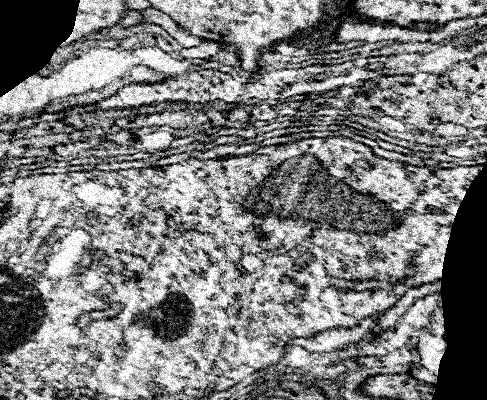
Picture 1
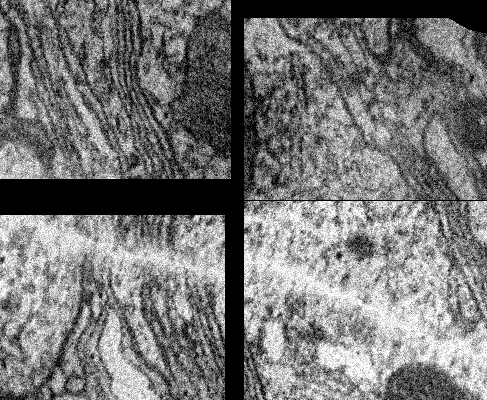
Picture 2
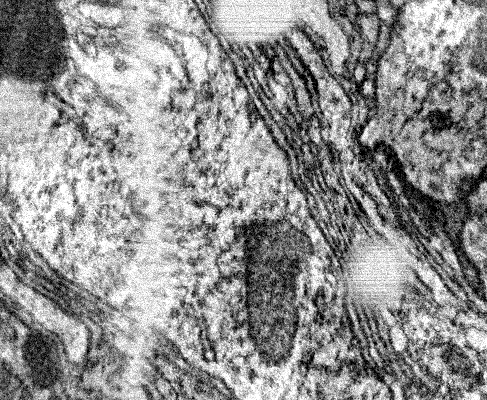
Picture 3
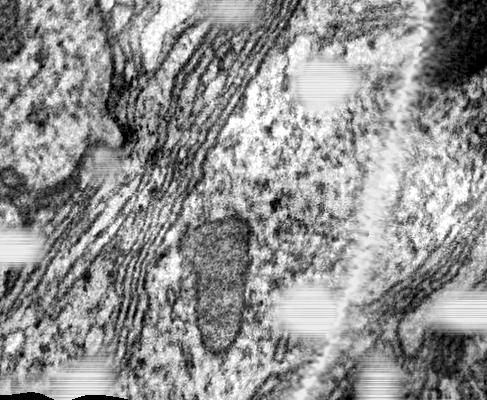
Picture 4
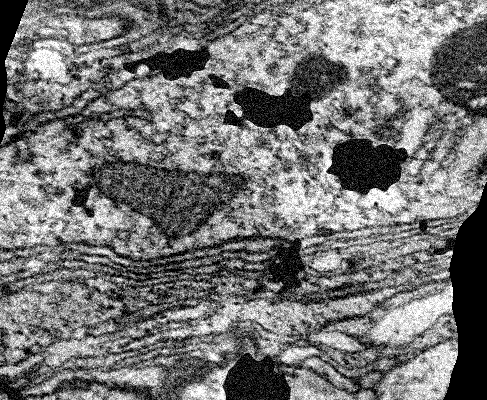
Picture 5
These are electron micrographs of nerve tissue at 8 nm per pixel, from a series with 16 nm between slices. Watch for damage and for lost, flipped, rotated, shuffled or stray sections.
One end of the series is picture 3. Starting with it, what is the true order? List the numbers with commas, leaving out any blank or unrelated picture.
3, 4, 2, 1, 5

